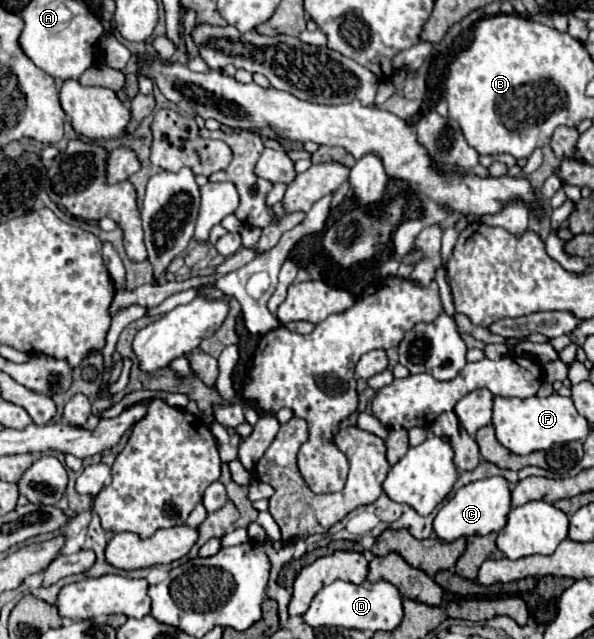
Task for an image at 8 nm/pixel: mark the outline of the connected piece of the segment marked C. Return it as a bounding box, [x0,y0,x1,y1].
[433,477,511,543]

